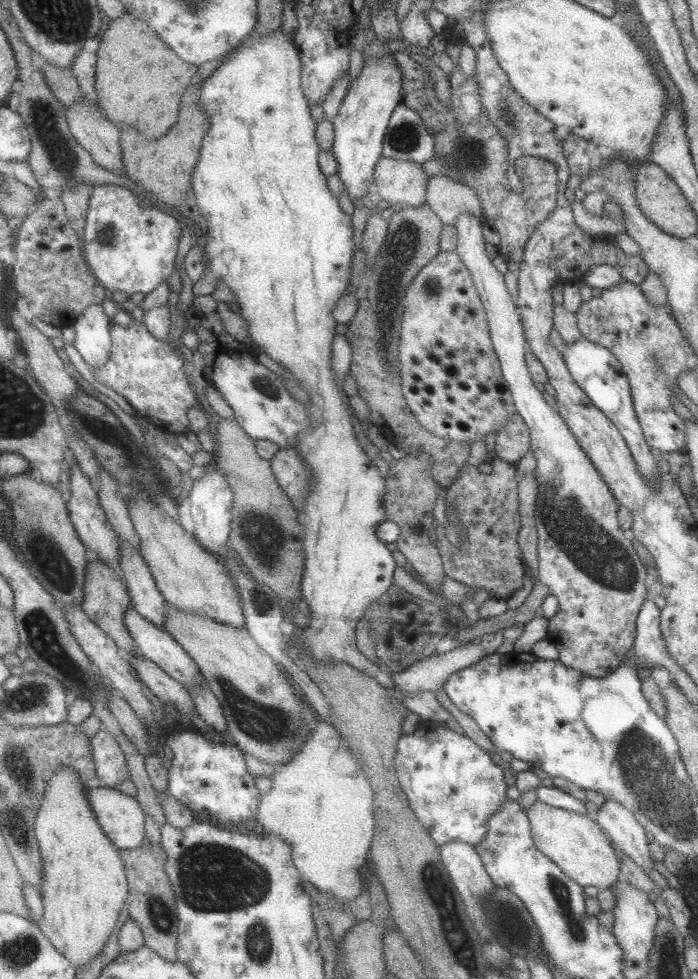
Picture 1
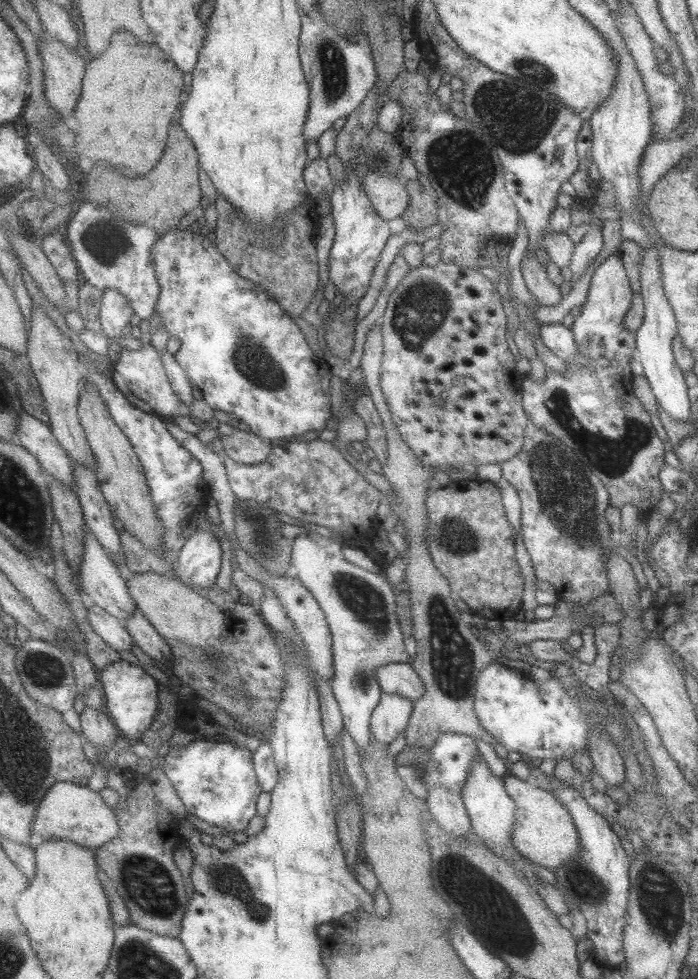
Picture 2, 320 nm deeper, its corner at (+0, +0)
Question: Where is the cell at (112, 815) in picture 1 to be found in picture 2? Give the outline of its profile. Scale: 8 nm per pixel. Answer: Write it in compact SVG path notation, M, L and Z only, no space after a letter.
M71 782L55 784L41 801L32 834L36 843L50 840L71 840L85 848L96 848L109 843L119 834L119 821L113 808L103 803L99 793L87 786Z

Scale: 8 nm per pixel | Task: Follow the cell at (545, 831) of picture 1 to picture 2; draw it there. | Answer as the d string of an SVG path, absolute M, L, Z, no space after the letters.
M513 775L503 776L502 782L515 805L514 823L508 832L512 847L535 865L551 870L572 859L578 851L578 834L569 811L549 790L530 786Z

